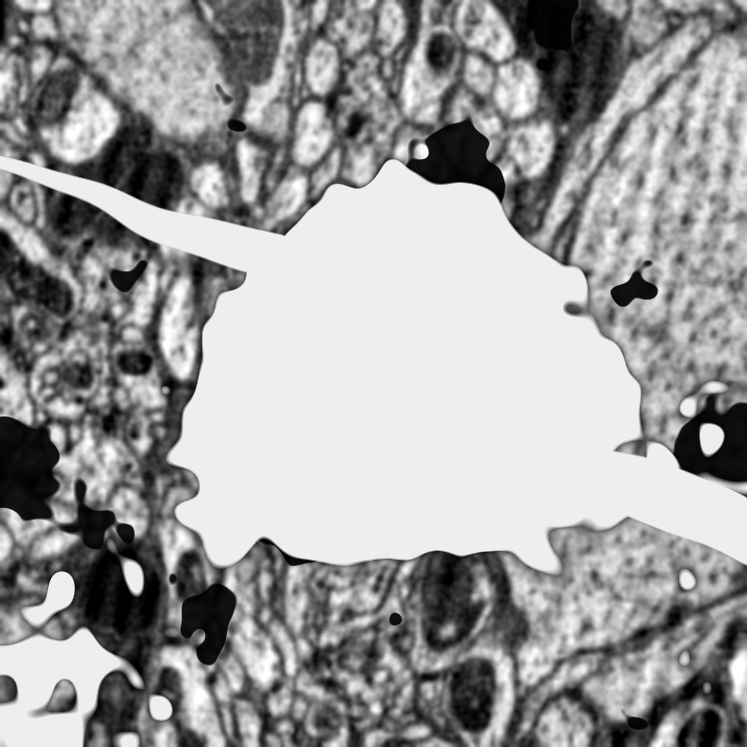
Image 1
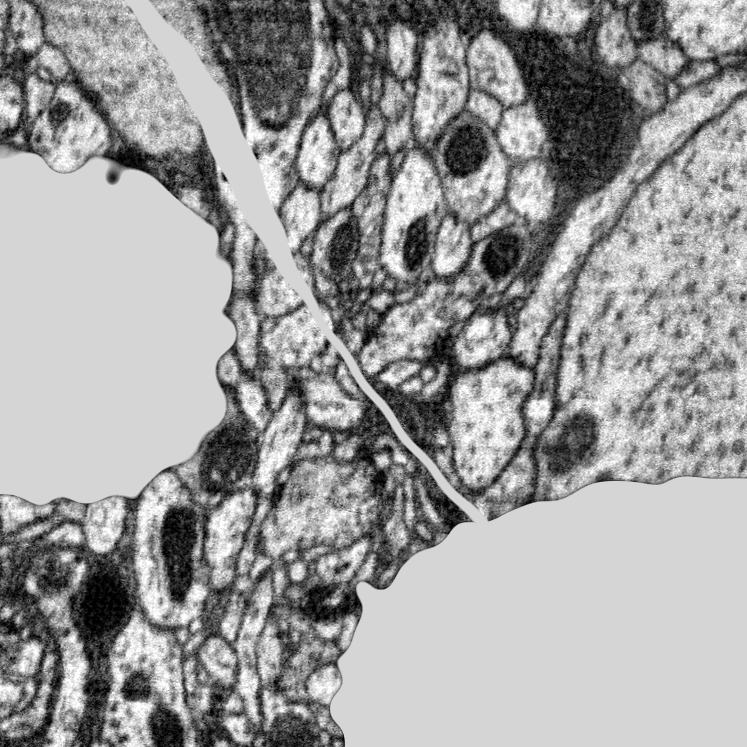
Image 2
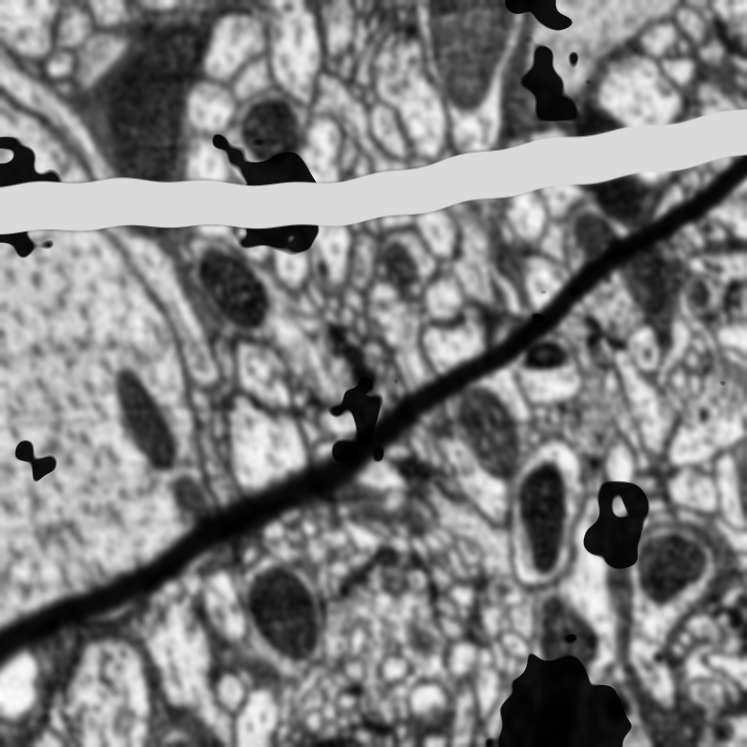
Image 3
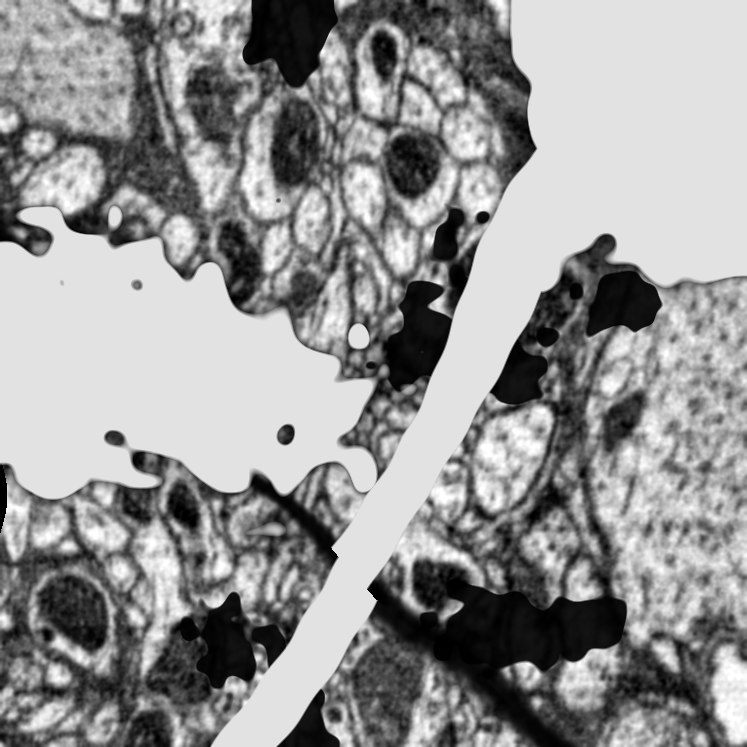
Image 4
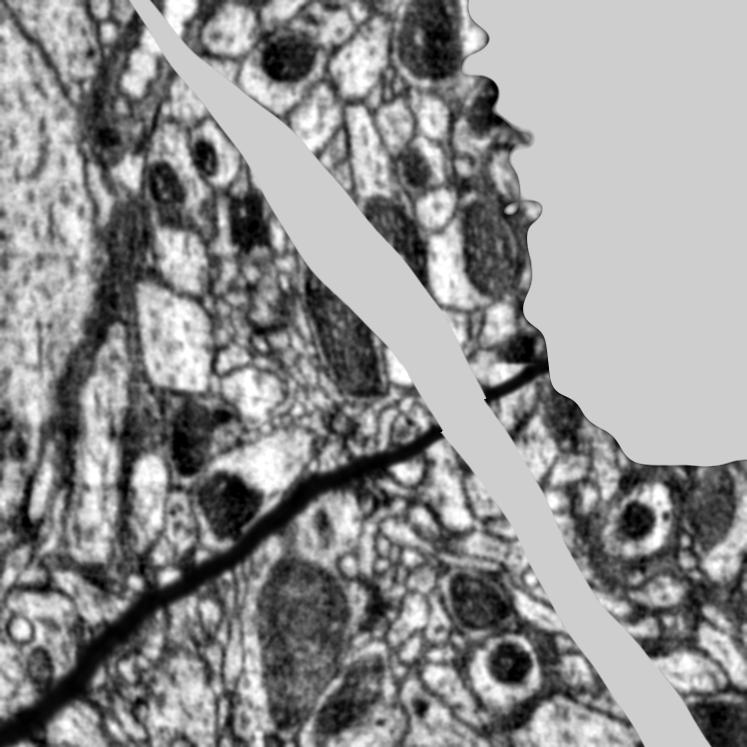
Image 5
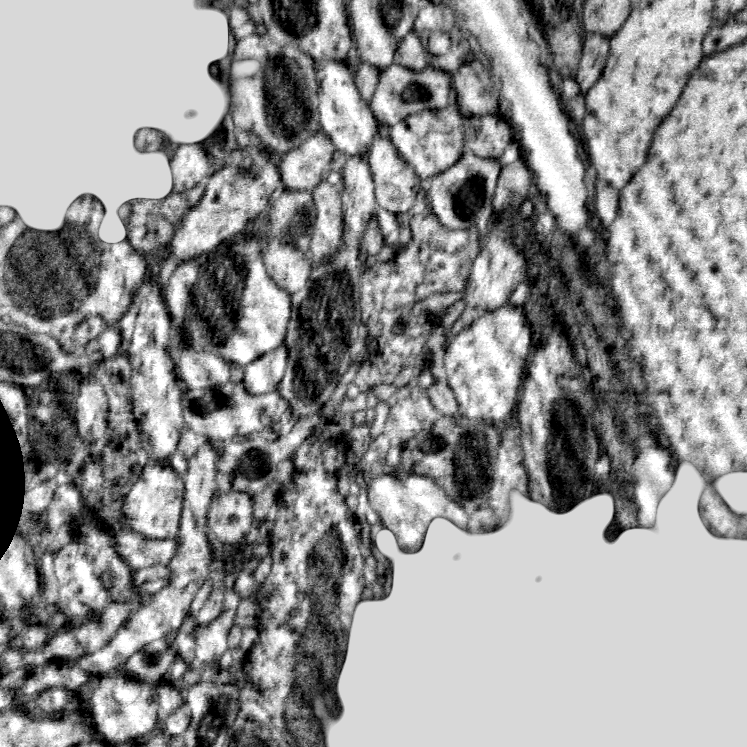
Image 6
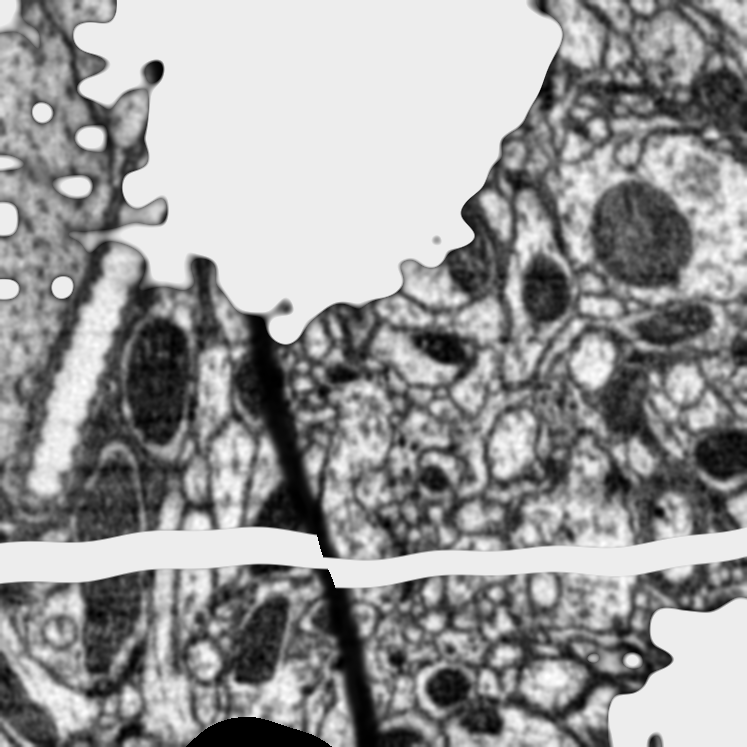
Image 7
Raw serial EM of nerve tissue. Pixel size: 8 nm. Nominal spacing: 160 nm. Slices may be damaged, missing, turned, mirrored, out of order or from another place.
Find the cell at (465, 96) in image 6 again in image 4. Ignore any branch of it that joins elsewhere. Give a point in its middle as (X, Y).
(467, 135)

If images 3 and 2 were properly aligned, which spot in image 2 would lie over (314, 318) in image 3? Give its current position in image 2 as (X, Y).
(426, 280)

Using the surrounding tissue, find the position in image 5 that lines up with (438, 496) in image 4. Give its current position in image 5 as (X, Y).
(256, 408)

